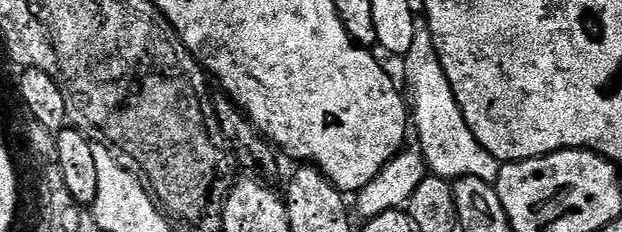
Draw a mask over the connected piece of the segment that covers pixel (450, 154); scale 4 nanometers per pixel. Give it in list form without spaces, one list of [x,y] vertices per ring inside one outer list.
[[[417,16],[414,20],[414,44],[410,44],[410,52],[403,62],[408,69],[408,82],[412,85],[410,114],[414,119],[414,138],[416,134],[420,141],[418,149],[424,155],[425,167],[433,175],[447,180],[478,176],[478,180],[495,183],[502,174],[501,159],[490,153],[466,124],[458,100],[450,88],[450,80],[446,80],[442,60],[438,60],[430,24],[423,16]]]

